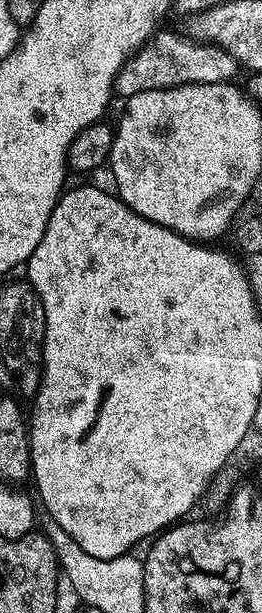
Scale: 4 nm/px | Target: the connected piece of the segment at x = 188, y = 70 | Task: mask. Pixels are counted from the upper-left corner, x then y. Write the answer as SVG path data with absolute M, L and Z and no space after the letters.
M160 29L152 39L141 48L134 57L119 70L115 78L114 94L120 97L145 93L149 89L169 89L177 85L190 83L230 83L236 78L235 74L241 71L241 64L228 51L215 43L199 43L195 39L188 39L186 34Z

